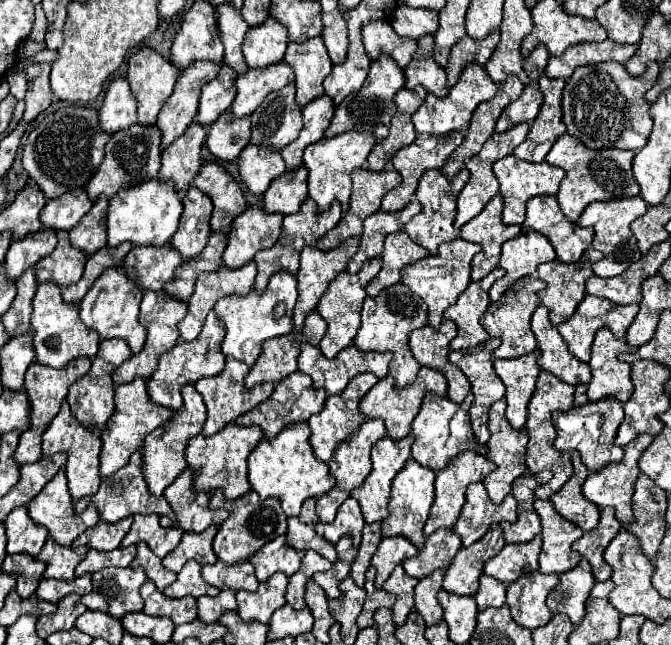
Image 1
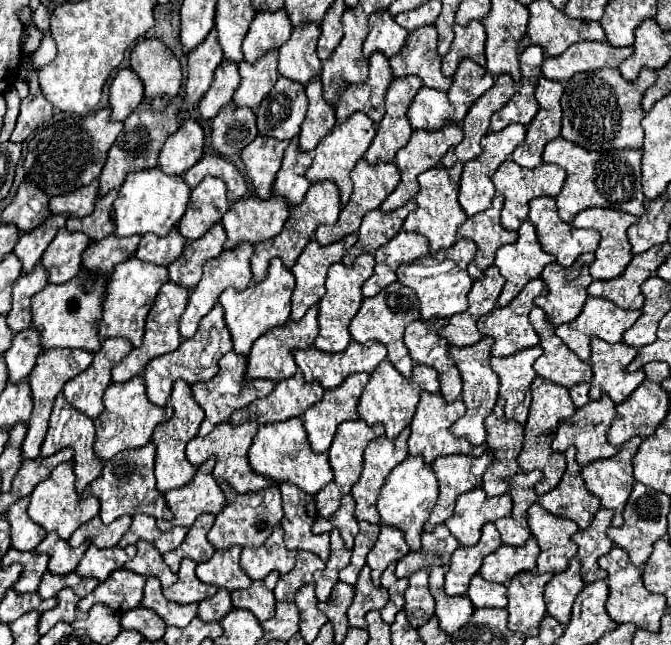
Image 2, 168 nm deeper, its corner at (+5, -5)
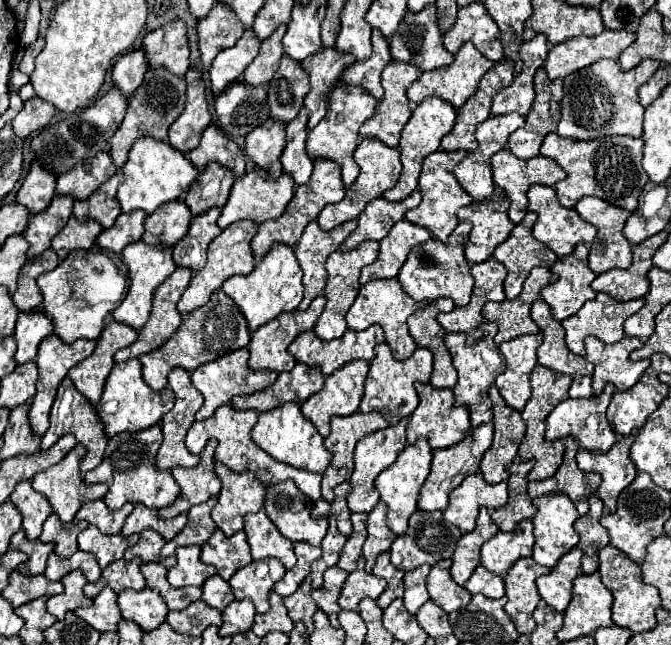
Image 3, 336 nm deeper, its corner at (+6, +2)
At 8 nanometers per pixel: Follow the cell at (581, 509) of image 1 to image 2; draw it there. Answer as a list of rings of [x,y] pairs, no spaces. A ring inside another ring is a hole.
[[[569,448],[565,452],[565,458],[567,458],[567,470],[561,482],[549,494],[543,494],[539,498],[539,504],[547,512],[559,518],[573,520],[575,524],[579,524],[579,528],[589,528],[601,504],[593,494],[585,492],[583,478],[581,478],[581,466],[575,460],[575,448]]]

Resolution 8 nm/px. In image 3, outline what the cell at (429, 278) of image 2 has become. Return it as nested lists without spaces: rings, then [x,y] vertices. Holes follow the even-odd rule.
[[[462,221],[456,225],[448,243],[440,243],[438,239],[430,239],[426,243],[418,245],[418,249],[412,249],[404,267],[398,273],[398,281],[402,283],[404,291],[414,301],[434,301],[440,297],[450,297],[454,301],[454,305],[468,305],[470,295],[472,295],[472,285],[474,285],[474,279],[470,275],[470,263],[464,257],[464,243],[468,241],[468,233],[470,233],[470,223]],[[434,247],[444,247],[444,265],[434,261],[440,255]]]

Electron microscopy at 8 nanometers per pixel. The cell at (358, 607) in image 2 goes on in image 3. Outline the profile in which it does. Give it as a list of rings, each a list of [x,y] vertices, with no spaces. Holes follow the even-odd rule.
[[[358,559],[358,567],[354,573],[348,575],[338,603],[346,611],[358,611],[358,603],[364,597],[378,599],[384,589],[386,589],[386,581],[382,577],[366,573],[364,571],[364,559]]]

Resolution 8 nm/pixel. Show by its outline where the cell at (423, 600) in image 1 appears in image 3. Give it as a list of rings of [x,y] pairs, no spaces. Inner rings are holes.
[[[422,565],[414,571],[408,571],[404,577],[404,585],[406,585],[406,593],[404,593],[404,605],[406,609],[414,615],[428,599],[428,591],[426,591],[426,577],[430,573],[428,565]]]

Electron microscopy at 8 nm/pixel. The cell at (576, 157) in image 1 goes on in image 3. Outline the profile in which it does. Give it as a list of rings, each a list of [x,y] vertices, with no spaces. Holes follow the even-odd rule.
[[[548,133],[544,137],[540,155],[554,159],[568,173],[564,181],[558,181],[554,185],[562,207],[574,207],[578,199],[586,195],[598,195],[616,207],[634,211],[638,207],[638,197],[644,191],[644,185],[648,183],[648,175],[640,165],[642,147],[644,141],[634,137],[614,135],[614,137],[598,137],[592,141],[576,141],[560,137],[558,133]]]

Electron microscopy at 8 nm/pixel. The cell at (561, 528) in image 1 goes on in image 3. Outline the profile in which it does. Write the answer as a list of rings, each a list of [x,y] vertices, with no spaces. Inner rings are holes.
[[[564,493],[542,495],[542,497],[534,499],[534,505],[536,505],[538,513],[532,519],[534,521],[534,537],[536,537],[532,557],[544,567],[554,567],[558,563],[558,559],[564,553],[568,553],[572,547],[576,547],[576,543],[578,543],[578,533],[574,529],[574,521],[578,519],[578,511],[576,511],[574,503]]]

